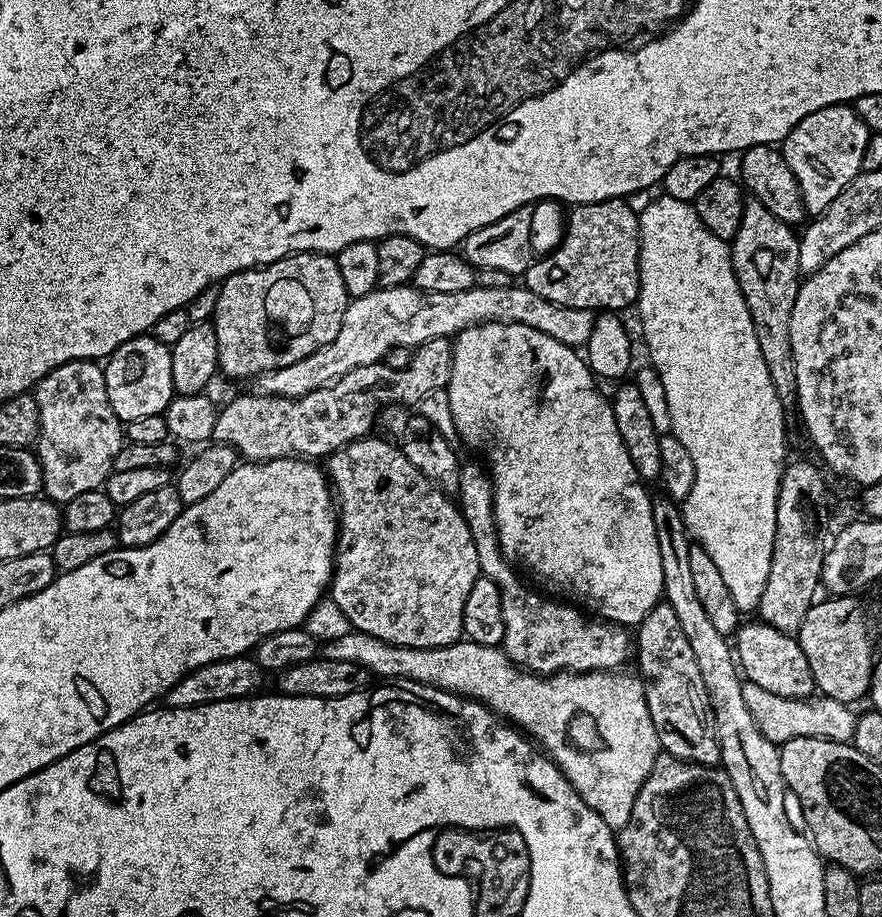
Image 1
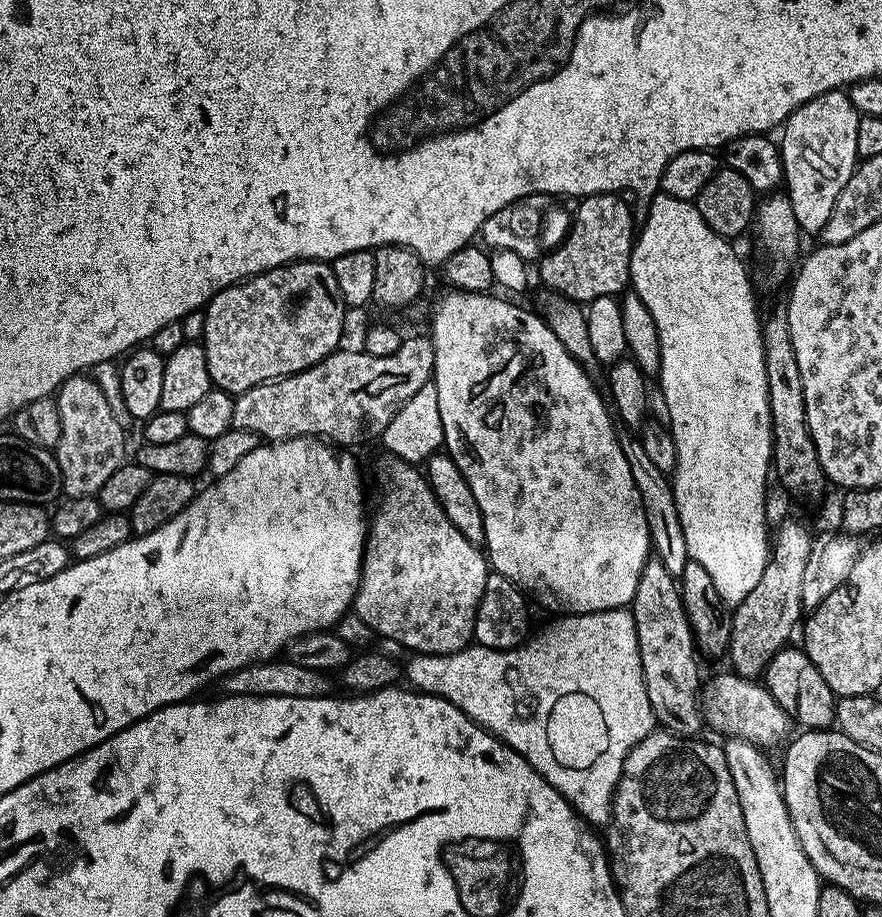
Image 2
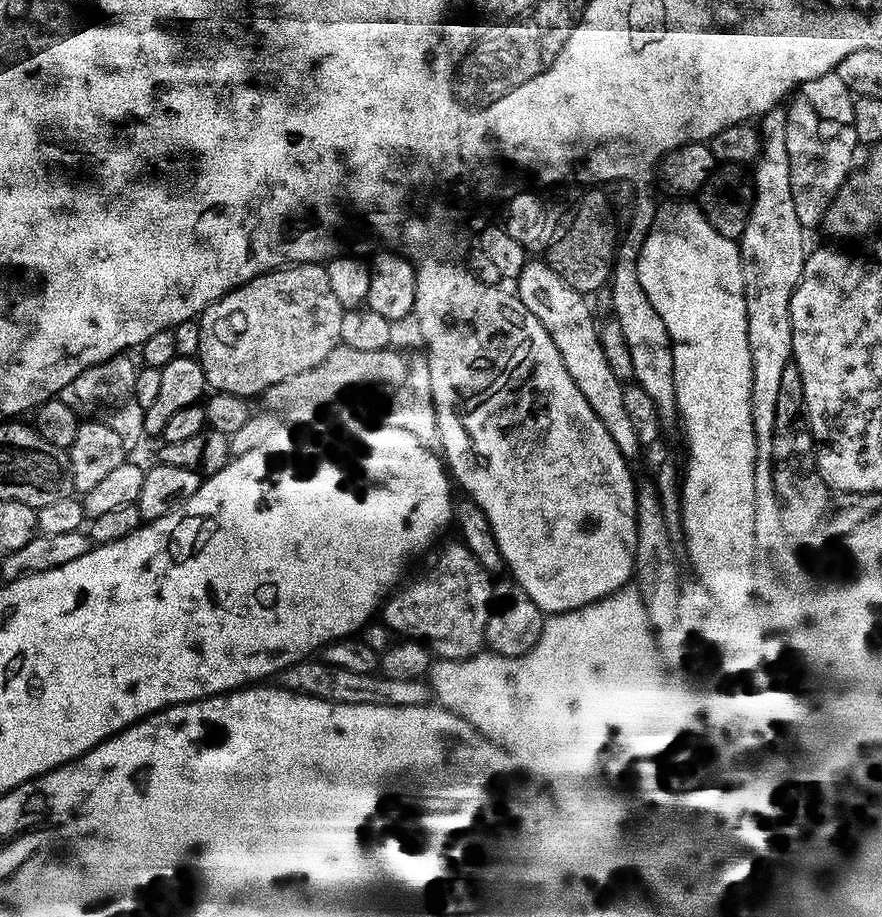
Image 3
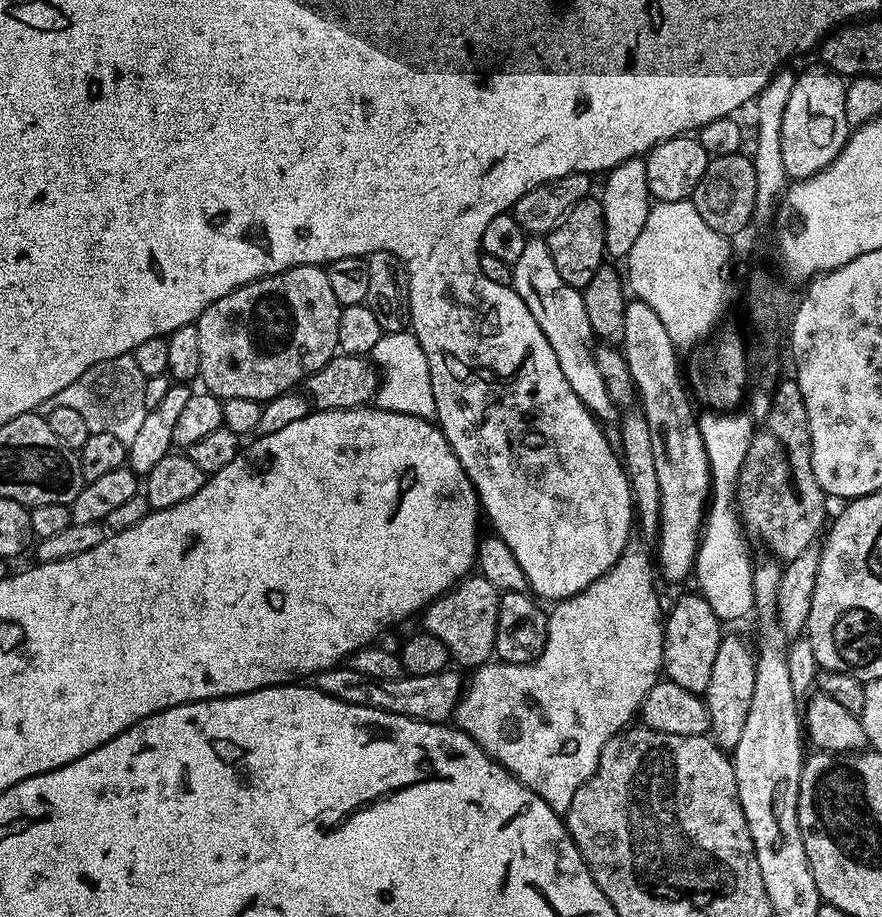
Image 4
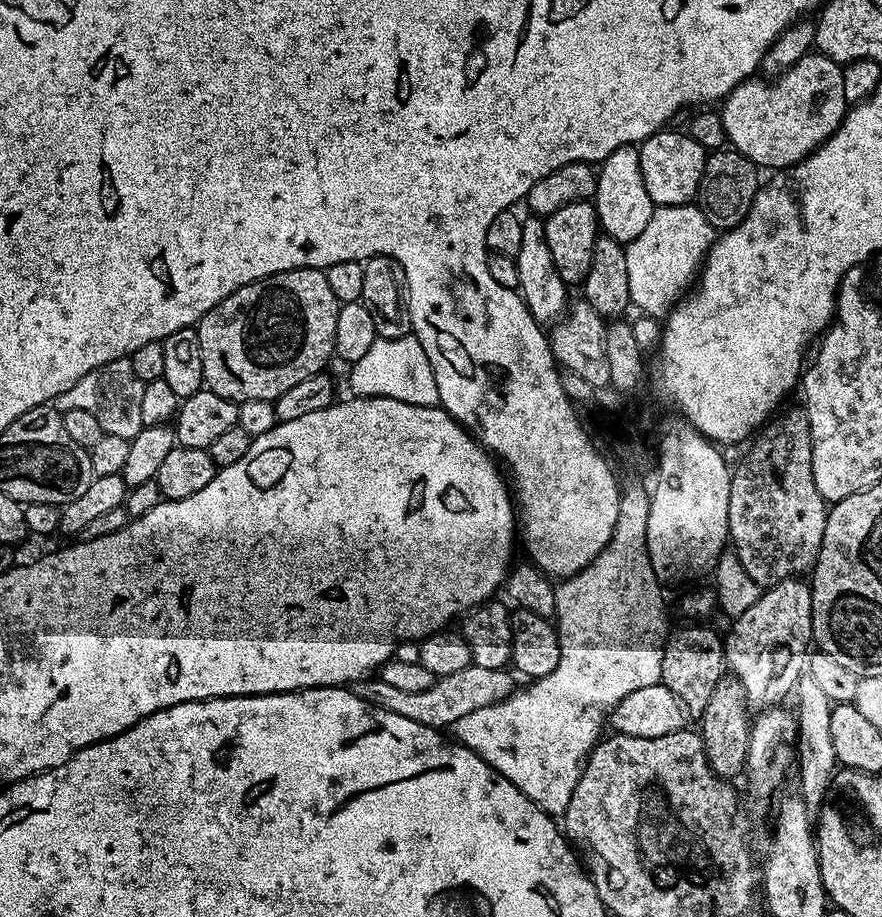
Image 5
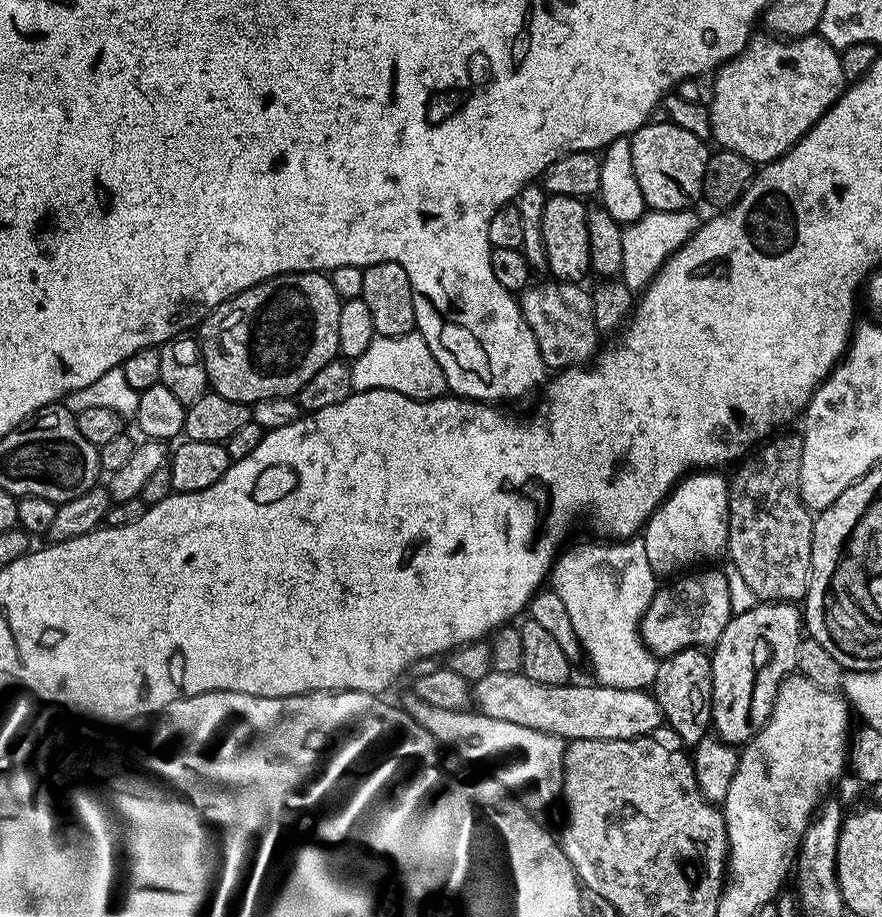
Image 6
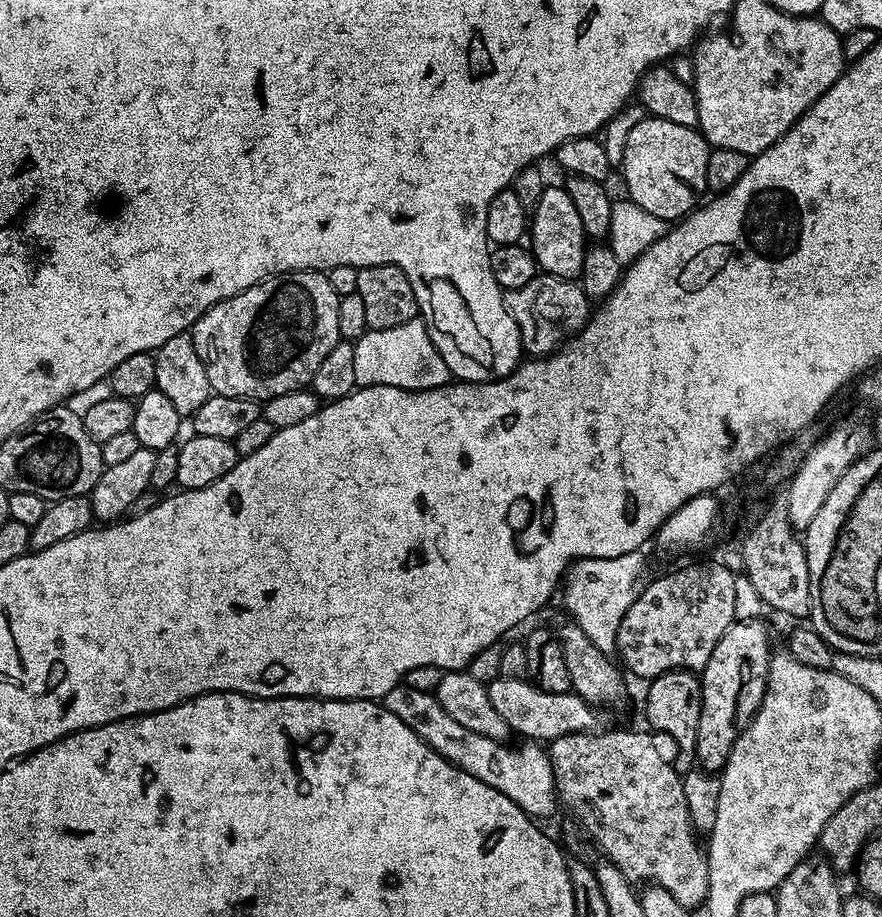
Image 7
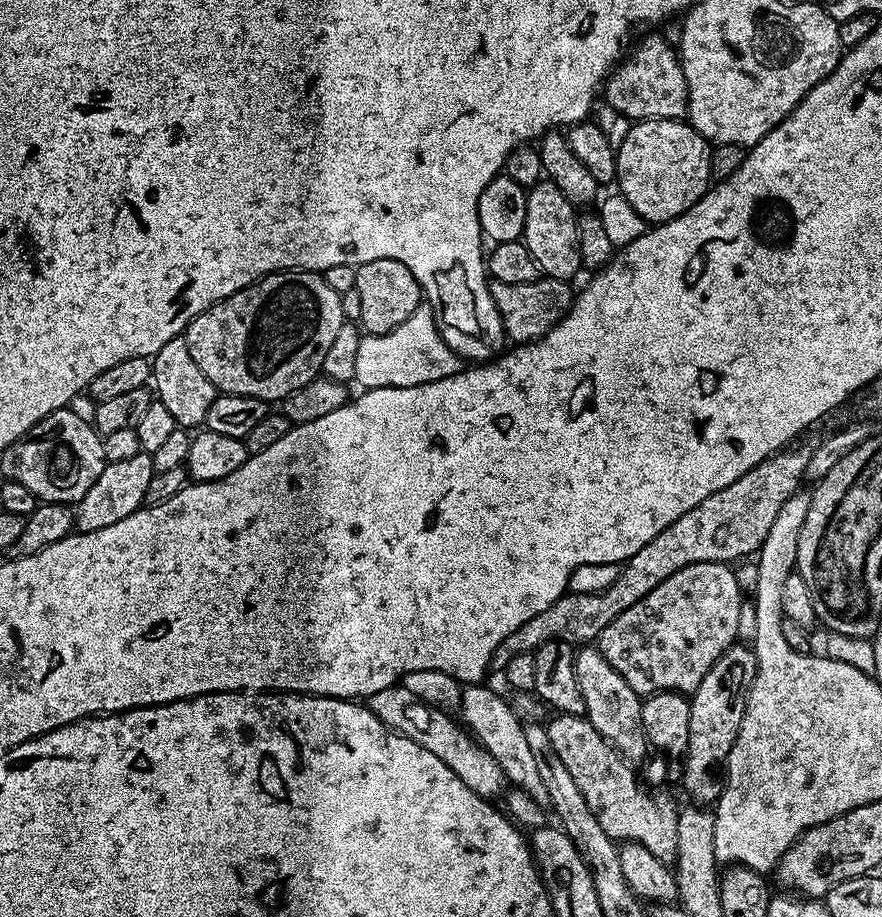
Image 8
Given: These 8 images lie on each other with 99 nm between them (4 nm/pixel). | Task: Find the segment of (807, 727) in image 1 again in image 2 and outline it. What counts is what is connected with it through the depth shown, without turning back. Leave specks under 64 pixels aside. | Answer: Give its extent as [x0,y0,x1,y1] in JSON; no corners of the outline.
[702,670,789,750]

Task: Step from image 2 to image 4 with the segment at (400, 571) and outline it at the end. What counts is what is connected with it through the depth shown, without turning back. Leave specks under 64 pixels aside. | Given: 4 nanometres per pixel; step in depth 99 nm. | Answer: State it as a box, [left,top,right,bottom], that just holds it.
[422,574,500,668]

